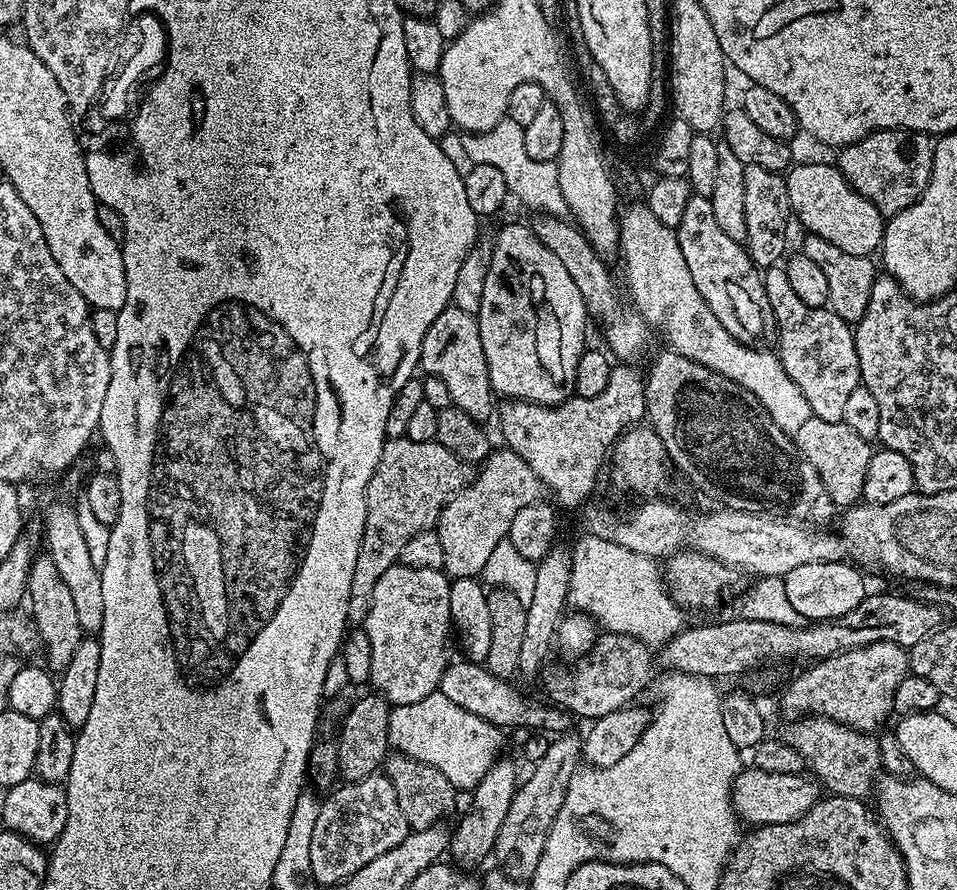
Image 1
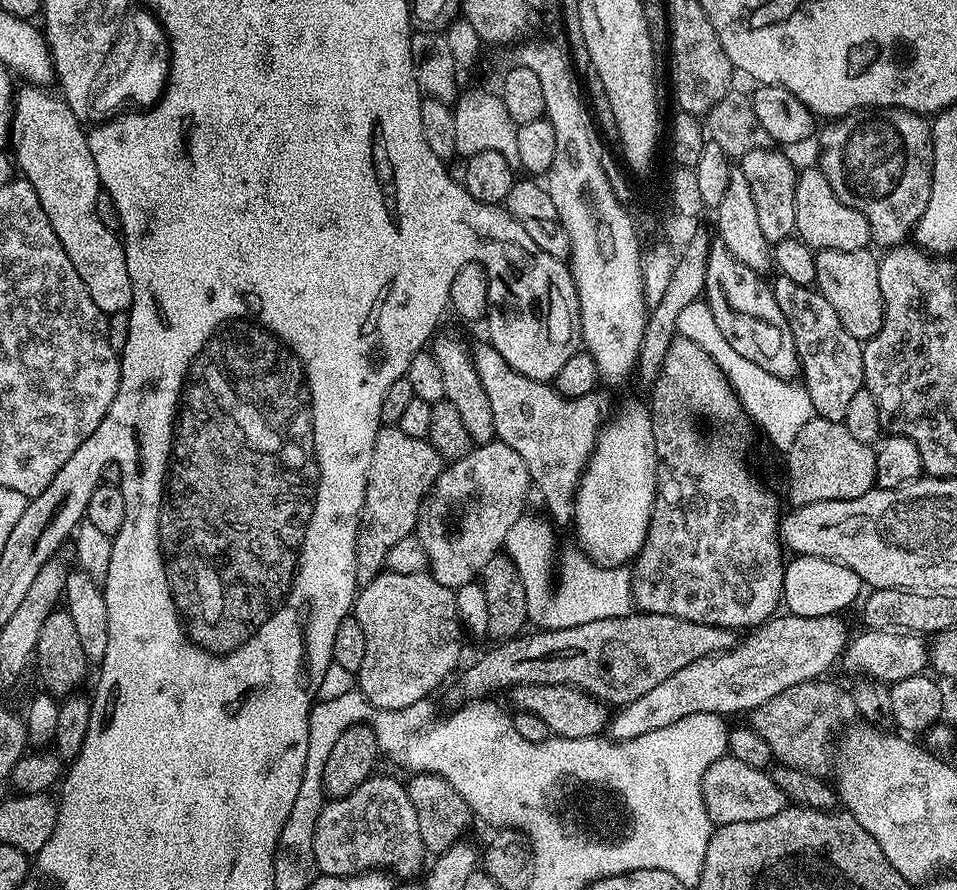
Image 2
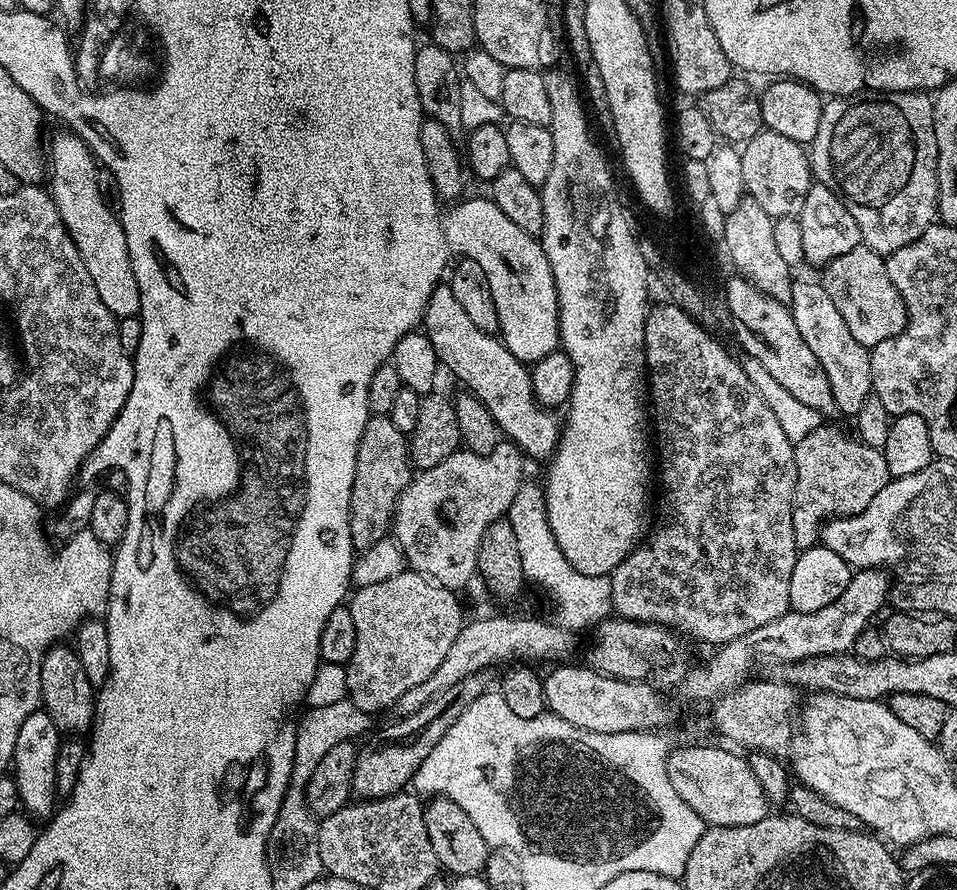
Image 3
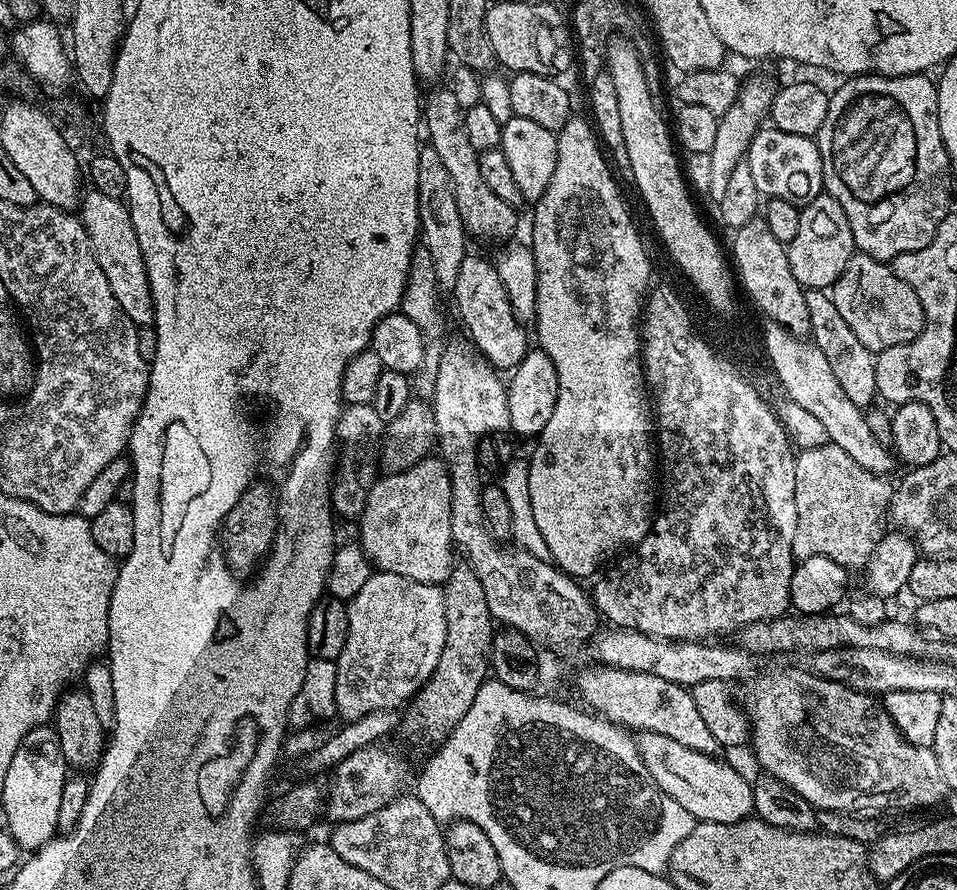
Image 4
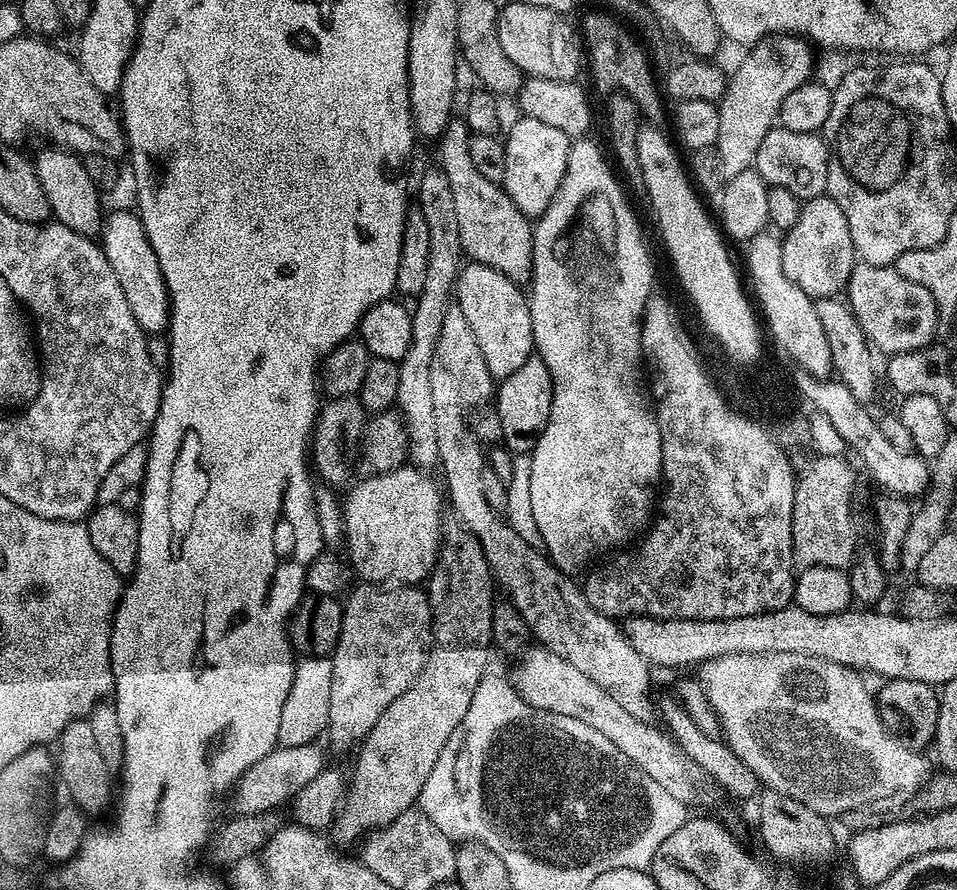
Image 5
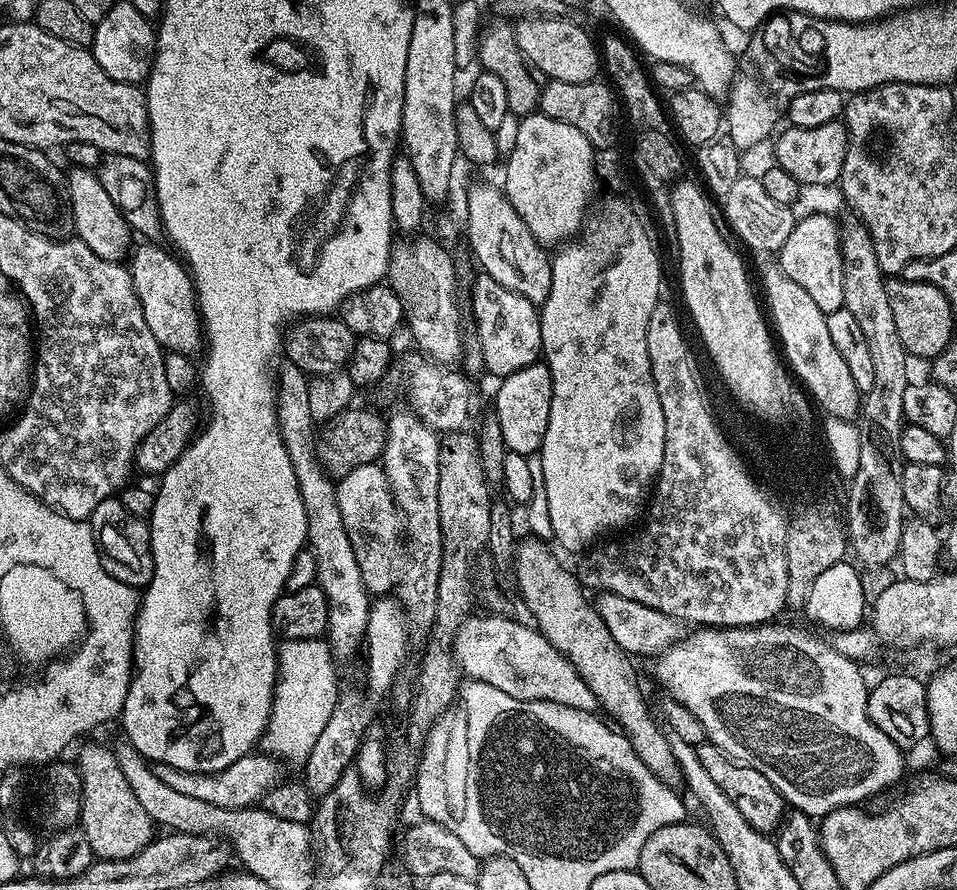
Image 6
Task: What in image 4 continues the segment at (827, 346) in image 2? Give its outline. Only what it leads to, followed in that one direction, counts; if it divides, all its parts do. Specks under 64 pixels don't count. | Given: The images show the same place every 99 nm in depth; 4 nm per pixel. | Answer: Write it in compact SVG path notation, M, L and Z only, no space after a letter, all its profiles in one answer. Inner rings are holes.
M824 290L805 291L806 311L810 314L810 340L822 354L826 354L826 362L830 362L830 370L834 370L834 378L842 386L846 398L854 402L854 406L867 409L877 399L878 374L876 373L877 353L862 346L861 340L850 330L850 325L838 314L838 306L834 306L831 295Z

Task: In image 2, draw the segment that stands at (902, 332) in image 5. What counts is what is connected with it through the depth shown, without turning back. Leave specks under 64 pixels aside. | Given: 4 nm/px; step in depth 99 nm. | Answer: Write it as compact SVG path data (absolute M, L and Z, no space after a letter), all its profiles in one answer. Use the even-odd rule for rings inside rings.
M868 248L858 250L826 250L819 249L816 257L817 292L834 306L834 314L838 314L842 326L846 326L849 334L854 334L858 341L871 338L880 329L884 321L884 299L882 289L878 287L878 266L880 261L877 253Z

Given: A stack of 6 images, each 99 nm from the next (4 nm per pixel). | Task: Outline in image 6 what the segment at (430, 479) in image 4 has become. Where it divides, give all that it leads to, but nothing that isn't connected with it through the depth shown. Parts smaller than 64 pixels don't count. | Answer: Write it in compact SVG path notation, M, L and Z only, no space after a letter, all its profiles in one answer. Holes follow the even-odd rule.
M379 463L358 466L358 470L339 477L336 490L345 529L354 537L365 590L376 598L391 593L399 584L402 571L402 517L383 467Z

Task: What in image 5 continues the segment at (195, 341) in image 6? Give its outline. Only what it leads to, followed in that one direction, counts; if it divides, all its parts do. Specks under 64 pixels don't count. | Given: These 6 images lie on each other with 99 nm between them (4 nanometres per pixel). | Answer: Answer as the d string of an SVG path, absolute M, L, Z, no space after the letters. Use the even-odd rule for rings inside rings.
M112 212L102 220L102 247L106 262L110 262L110 270L114 270L114 278L118 278L118 286L122 286L122 294L126 294L126 302L130 306L130 314L134 314L134 322L146 334L160 334L168 327L168 287L158 266L158 256L150 246L150 238L146 238L146 230L142 226L139 215L132 212Z

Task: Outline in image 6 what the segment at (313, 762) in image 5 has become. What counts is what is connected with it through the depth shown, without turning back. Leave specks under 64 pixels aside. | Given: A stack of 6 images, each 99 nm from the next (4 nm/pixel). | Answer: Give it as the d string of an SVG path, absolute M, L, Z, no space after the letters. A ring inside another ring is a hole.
M249 754L238 758L230 766L226 766L221 772L187 772L181 768L175 768L164 762L152 764L154 778L159 778L170 786L170 790L178 790L182 794L187 794L189 798L199 798L202 802L210 802L210 806L222 806L230 810L239 808L251 808L259 805L266 793L271 788L277 786L281 779L281 761L267 755Z

